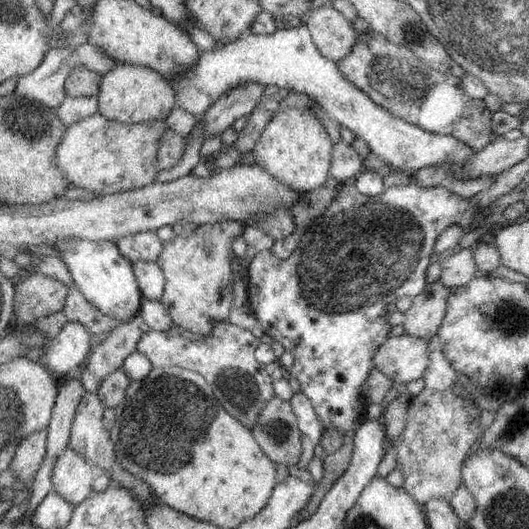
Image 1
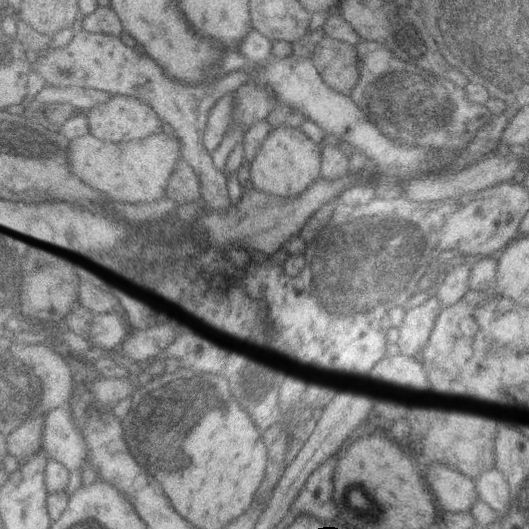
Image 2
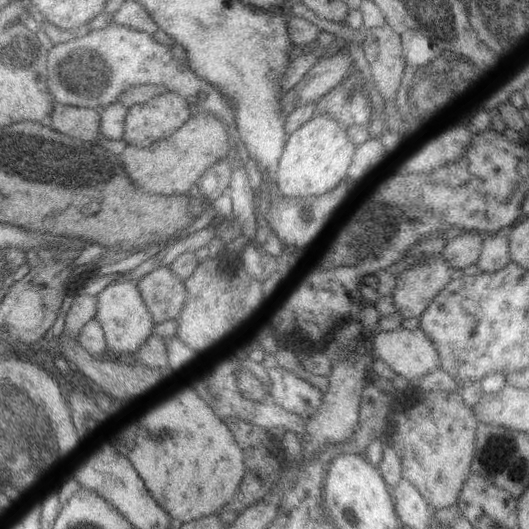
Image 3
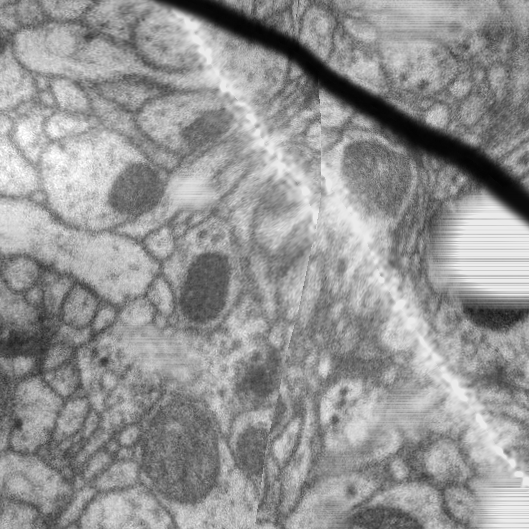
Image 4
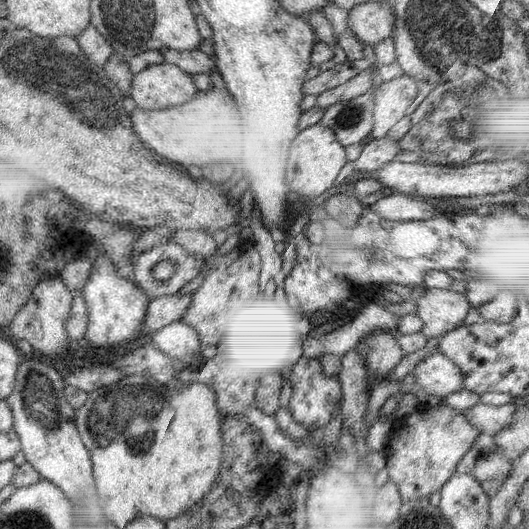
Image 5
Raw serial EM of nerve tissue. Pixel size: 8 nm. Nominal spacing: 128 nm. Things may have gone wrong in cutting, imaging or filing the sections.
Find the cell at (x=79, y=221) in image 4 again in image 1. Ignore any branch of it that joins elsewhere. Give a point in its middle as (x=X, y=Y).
(x=110, y=158)

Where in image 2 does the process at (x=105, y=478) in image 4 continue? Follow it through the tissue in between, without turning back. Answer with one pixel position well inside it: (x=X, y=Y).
(x=62, y=440)

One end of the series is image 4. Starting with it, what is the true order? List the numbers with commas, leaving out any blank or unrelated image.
4, 1, 2, 3, 5

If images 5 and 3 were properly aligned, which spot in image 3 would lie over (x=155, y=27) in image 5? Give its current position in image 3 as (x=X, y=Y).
(x=121, y=74)

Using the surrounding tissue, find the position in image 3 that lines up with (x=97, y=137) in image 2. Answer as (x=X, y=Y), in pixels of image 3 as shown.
(x=134, y=142)

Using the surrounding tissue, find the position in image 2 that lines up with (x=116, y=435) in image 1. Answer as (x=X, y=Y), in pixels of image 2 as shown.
(x=125, y=424)

